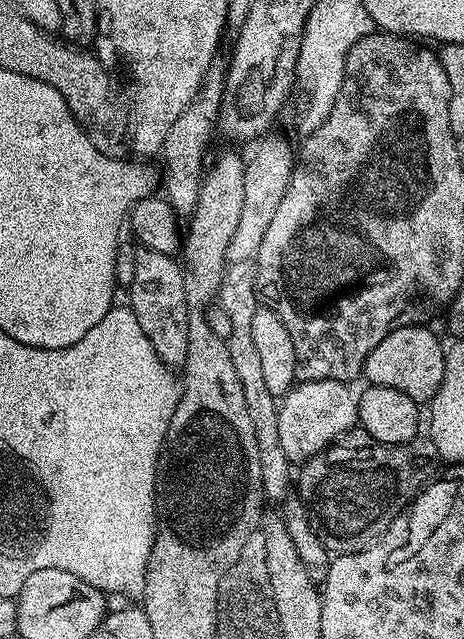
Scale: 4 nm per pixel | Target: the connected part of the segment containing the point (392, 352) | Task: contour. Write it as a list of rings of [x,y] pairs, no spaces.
[[[408,324],[392,330],[388,338],[381,340],[368,354],[362,376],[370,379],[371,385],[392,386],[392,390],[400,390],[400,394],[408,394],[418,405],[426,406],[440,390],[440,382],[444,382],[447,349],[444,344],[442,348],[432,329],[422,327]]]

